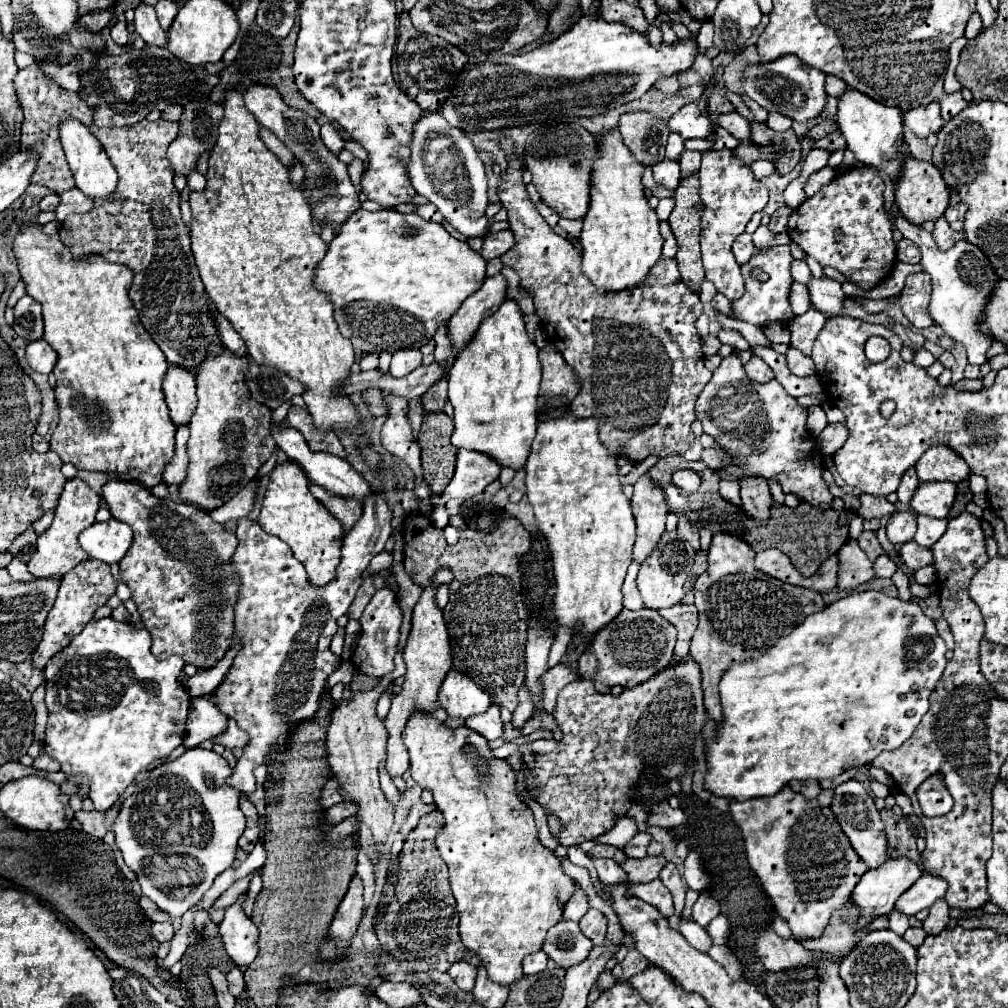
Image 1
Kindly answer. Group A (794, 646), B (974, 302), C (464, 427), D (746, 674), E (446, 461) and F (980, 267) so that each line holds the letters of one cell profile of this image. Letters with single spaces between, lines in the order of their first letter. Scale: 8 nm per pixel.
A D
B F
C
E

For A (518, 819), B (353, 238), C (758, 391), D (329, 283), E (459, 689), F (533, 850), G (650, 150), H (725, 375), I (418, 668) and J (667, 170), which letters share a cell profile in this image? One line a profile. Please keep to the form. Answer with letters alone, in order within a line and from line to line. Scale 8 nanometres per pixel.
A F
B D
C H
E
G
I
J

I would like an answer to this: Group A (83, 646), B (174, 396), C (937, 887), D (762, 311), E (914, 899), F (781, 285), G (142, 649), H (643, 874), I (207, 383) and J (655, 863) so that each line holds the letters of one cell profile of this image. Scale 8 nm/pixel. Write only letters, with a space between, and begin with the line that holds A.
A G
B
C E
D F
H J
I

